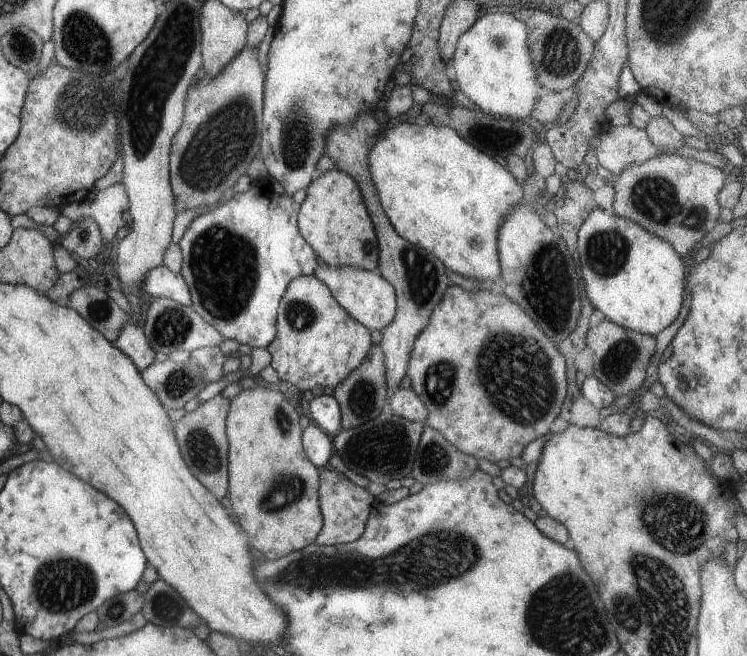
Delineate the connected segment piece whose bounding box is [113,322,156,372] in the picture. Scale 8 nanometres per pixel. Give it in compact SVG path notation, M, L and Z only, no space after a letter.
M125 323L113 344L131 359L139 372L144 371L155 361L156 352L153 352L153 349L148 345L142 328L138 325Z

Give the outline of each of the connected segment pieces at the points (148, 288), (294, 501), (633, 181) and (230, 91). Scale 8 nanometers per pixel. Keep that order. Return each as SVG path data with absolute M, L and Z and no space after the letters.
M163 264L152 268L143 279L142 292L153 298L163 297L183 306L190 306L191 299L185 279L180 273L171 272Z
M263 383L255 388L243 389L229 403L226 414L226 439L228 440L229 500L239 518L241 528L253 538L253 548L267 560L275 560L298 551L314 538L322 527L318 503L318 469L305 454L299 428L299 415L295 408L277 390L269 390Z
M657 154L641 164L628 164L612 182L613 214L631 220L643 230L666 240L685 257L717 224L717 193L726 183L723 171L710 164L677 154Z
M246 44L243 48L227 63L214 77L207 78L201 82L193 81L193 85L187 88L184 102L184 111L179 130L175 132L171 139L171 146L168 152L168 169L170 174L170 187L174 198L174 209L176 213L189 210L198 210L203 206L213 205L222 197L222 194L230 189L236 180L245 175L245 169L249 166L249 162L258 156L259 141L261 138L261 119L262 119L262 98L263 98L264 75L261 66L257 61L257 49L249 47Z

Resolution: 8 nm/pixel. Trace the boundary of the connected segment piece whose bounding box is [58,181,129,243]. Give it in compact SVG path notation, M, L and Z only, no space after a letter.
M115 182L109 186L97 185L95 198L88 203L75 201L59 209L59 213L67 218L91 217L98 226L102 242L113 238L117 228L125 225L121 214L128 210L128 198L123 183Z

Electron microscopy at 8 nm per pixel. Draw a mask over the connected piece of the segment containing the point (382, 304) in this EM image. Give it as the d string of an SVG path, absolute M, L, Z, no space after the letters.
M327 265L325 268L315 267L312 275L327 286L335 302L343 307L353 320L370 331L381 330L393 320L396 309L394 288L377 271Z

